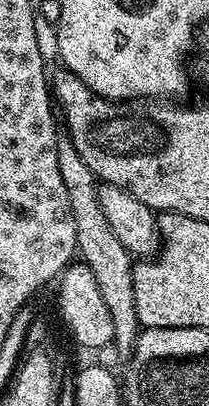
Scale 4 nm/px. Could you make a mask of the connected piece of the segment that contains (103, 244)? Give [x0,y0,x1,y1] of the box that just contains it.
[56,134,140,361]

